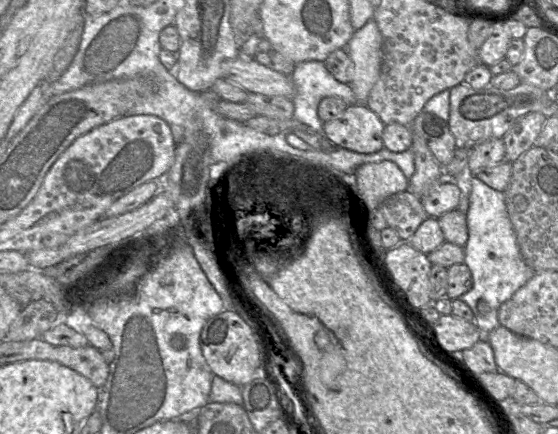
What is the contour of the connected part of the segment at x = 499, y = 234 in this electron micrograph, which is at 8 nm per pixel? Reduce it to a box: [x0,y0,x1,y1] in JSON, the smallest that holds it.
[458,176,535,336]

